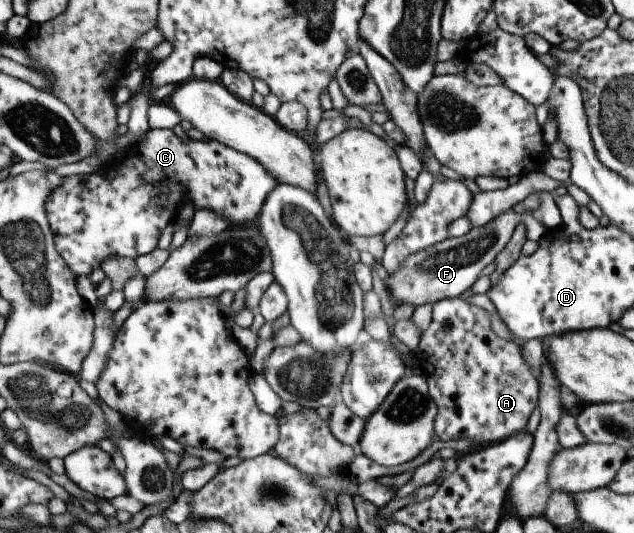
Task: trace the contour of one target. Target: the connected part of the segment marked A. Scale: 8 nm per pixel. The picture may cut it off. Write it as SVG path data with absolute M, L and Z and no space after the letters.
M458 297L435 301L431 309L431 328L423 334L421 350L431 358L433 366L433 371L426 377L431 400L438 407L435 419L438 440L467 440L477 446L486 446L517 434L526 427L529 415L538 402L538 384L521 356L519 344L506 342L493 334L487 311Z

